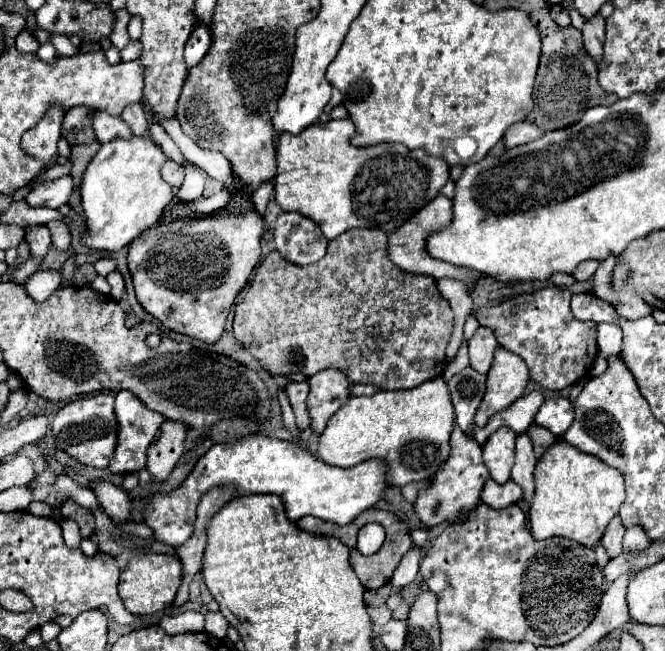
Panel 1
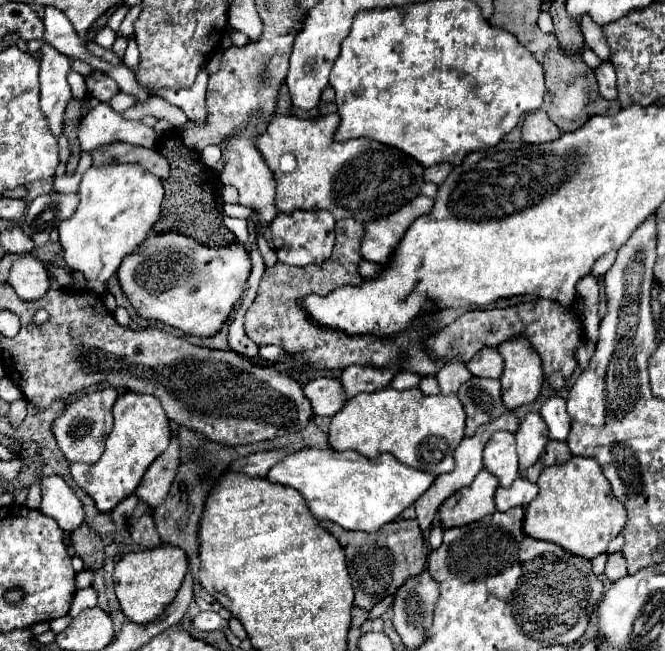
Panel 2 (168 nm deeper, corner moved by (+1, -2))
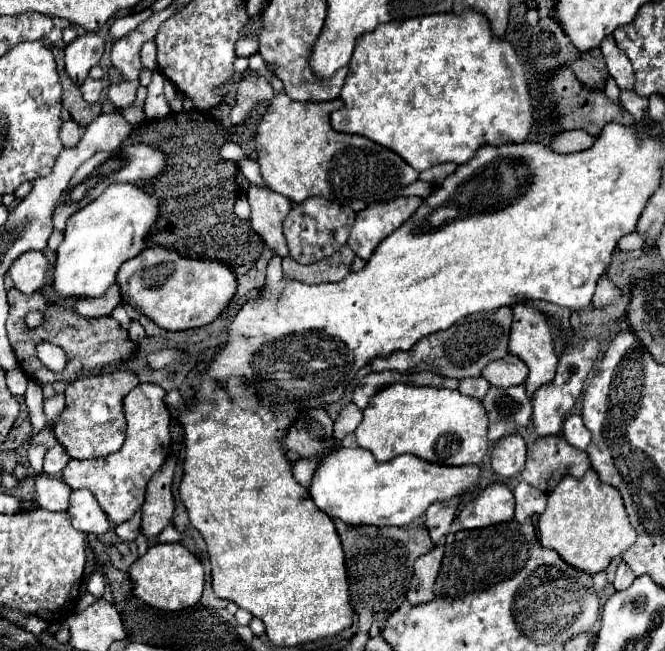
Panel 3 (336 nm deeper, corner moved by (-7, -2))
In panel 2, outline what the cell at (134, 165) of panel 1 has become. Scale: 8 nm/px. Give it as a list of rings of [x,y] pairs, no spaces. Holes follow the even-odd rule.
[[[138,163],[94,165],[82,175],[78,193],[80,203],[76,213],[58,227],[62,257],[70,269],[84,273],[88,289],[104,293],[122,257],[130,255],[150,235],[164,199],[162,179],[156,179],[156,175],[150,175]]]

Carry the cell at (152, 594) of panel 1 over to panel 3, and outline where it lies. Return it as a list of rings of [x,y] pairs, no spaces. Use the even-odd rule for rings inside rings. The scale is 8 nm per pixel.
[[[154,543],[146,555],[130,567],[132,593],[162,611],[178,611],[192,607],[200,601],[204,591],[204,567],[196,555],[192,555],[182,543]]]

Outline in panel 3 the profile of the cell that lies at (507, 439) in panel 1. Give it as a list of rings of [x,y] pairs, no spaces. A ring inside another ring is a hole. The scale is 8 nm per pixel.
[[[506,435],[498,439],[490,451],[490,465],[502,477],[514,477],[524,469],[526,443],[522,435]]]

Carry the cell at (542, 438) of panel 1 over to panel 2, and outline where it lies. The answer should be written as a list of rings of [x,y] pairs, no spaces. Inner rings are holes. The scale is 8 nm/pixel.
[[[550,439],[550,441],[546,443],[540,459],[538,459],[536,465],[532,467],[532,471],[528,469],[526,479],[532,481],[532,483],[536,483],[538,475],[540,475],[540,471],[542,471],[544,467],[550,467],[550,465],[556,465],[556,463],[564,463],[564,461],[570,459],[570,455],[572,455],[572,453],[570,453],[570,449],[568,449],[568,445],[566,445],[564,441],[552,441],[552,439]]]

